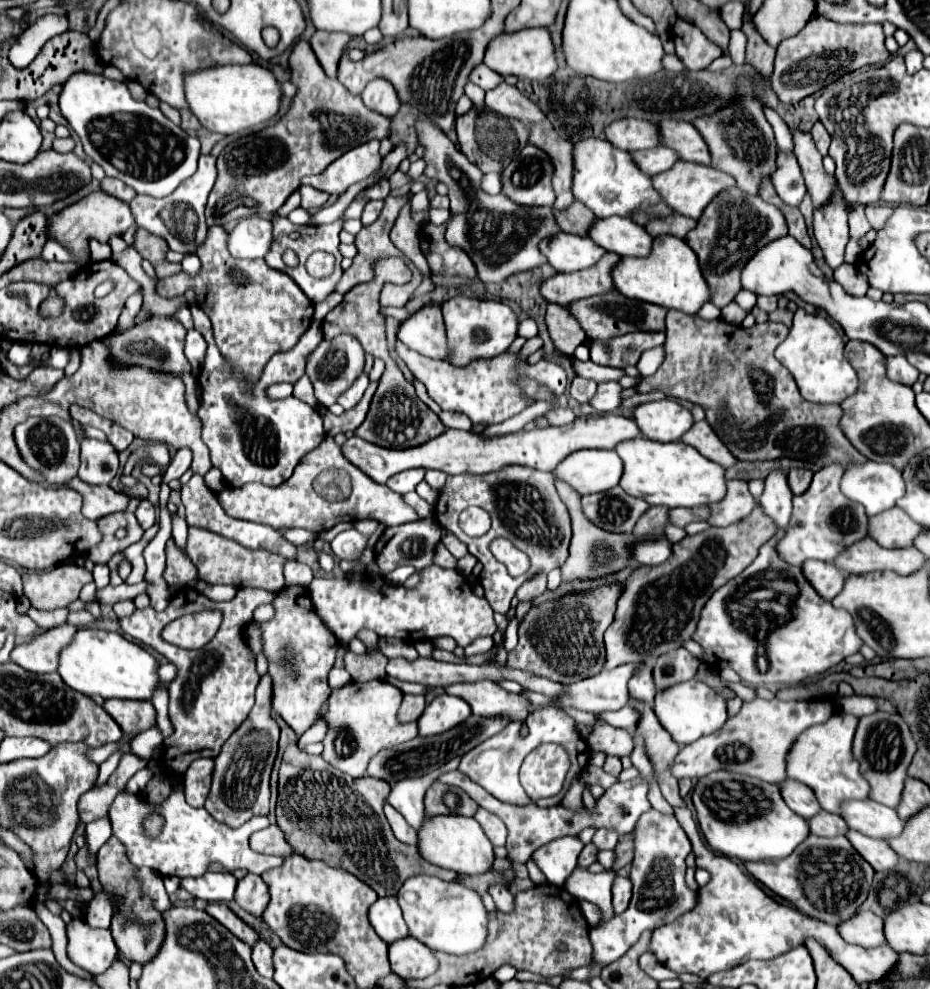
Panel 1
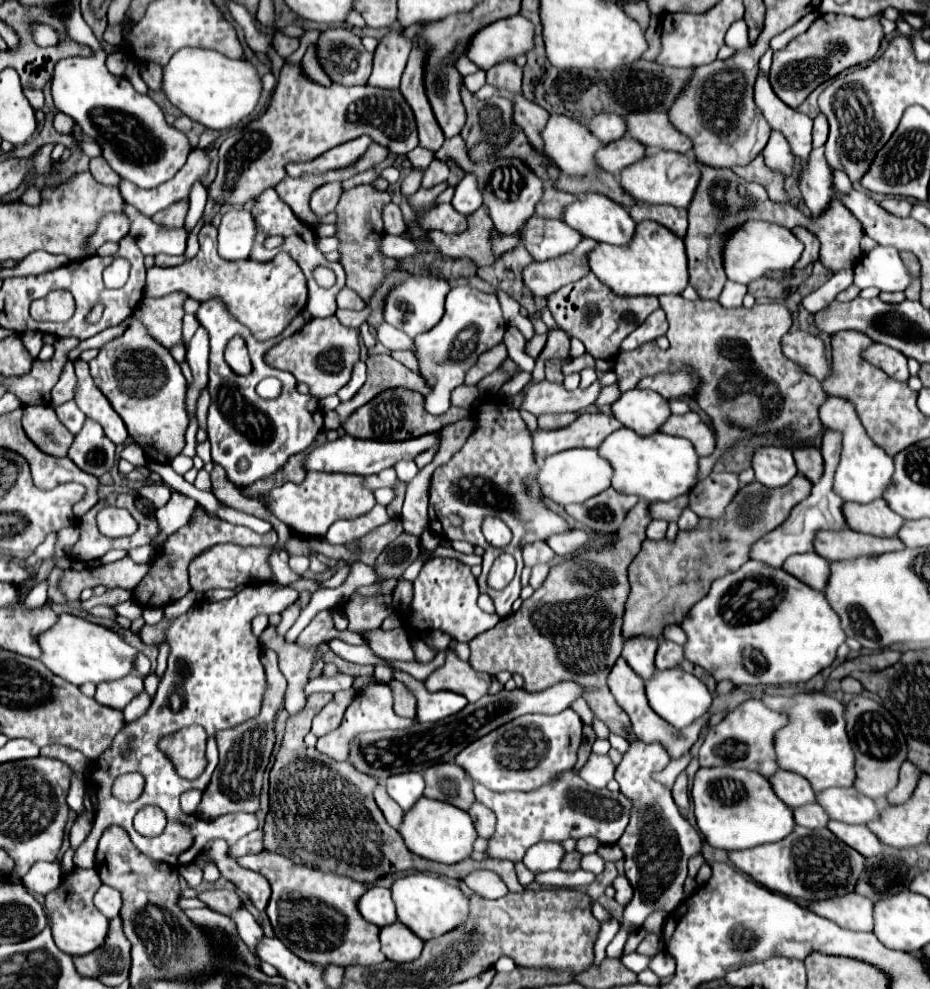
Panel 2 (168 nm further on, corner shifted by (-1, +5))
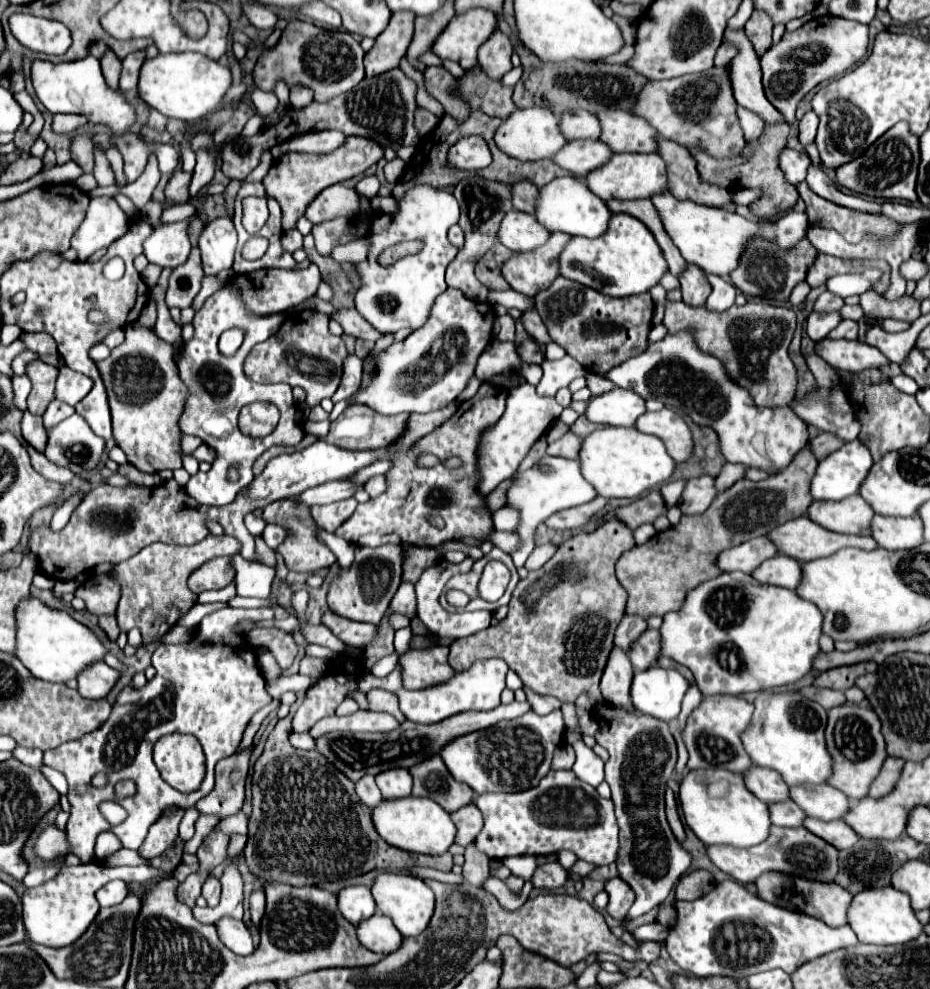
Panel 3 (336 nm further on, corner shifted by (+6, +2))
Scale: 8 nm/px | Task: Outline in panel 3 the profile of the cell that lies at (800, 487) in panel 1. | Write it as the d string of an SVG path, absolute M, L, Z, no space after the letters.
M820 433L818 437L810 439L810 451L814 453L814 457L818 461L822 461L824 457L828 457L832 451L836 451L840 447L842 447L842 441L836 439L832 433Z

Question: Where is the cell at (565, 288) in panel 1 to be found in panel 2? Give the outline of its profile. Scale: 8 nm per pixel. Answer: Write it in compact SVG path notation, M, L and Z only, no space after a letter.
M581 238L579 246L567 254L557 256L555 260L531 262L523 268L523 282L531 290L533 296L549 296L561 286L575 282L589 274L587 268L587 252L597 242L591 238Z

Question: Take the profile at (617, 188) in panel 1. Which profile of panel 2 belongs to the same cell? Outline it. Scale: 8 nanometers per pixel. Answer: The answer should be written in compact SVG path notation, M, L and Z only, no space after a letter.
M549 114L549 120L547 120L545 128L541 130L541 140L543 140L545 156L559 170L567 172L569 176L587 176L587 174L593 174L597 170L595 152L599 150L599 146L603 146L603 142L595 140L595 136L591 136L587 126L579 124L577 120L567 118L563 114Z

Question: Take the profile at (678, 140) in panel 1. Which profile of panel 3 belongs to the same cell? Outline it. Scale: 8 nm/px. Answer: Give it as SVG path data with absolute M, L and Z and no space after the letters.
M608 109L596 115L602 125L600 141L616 153L658 153L658 133L652 125L628 111Z

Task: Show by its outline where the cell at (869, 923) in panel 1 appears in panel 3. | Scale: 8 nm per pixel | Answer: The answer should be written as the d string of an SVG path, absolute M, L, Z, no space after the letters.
M766 873L760 879L756 879L756 893L774 905L780 905L784 909L796 911L796 913L806 913L810 917L816 917L824 921L830 927L842 927L848 925L848 903L852 903L852 895L844 891L838 883L816 883L816 881L804 881L798 877L790 875L780 875L780 873Z

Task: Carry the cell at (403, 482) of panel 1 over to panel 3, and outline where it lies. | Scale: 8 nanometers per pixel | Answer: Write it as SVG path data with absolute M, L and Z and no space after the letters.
M330 481L330 483L322 483L318 487L312 487L308 491L304 491L298 501L306 503L306 505L322 505L322 503L332 503L332 501L340 501L340 499L348 499L354 497L354 493L358 489L364 489L364 483L354 483L354 481Z

